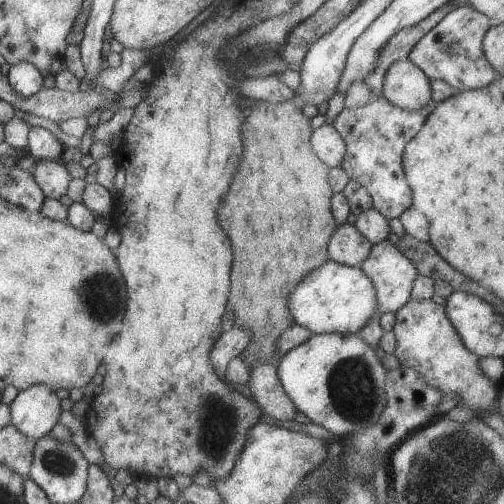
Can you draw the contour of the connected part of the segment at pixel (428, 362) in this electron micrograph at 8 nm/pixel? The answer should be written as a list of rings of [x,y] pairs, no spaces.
[[[410,298],[394,313],[395,324],[392,332],[396,340],[393,354],[405,368],[413,368],[419,378],[431,388],[437,388],[442,394],[451,393],[459,398],[457,405],[473,410],[498,410],[500,383],[489,380],[479,364],[479,357],[469,352],[451,322],[443,306],[431,299],[415,300]]]

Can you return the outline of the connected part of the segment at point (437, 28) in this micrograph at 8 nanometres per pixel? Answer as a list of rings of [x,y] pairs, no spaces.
[[[467,3],[455,7],[412,46],[407,58],[429,81],[447,82],[456,92],[483,88],[497,76],[482,51],[482,38],[487,28],[492,25],[490,18],[483,16]]]

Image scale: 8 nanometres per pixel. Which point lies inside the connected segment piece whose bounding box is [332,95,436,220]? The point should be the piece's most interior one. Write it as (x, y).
(375, 134)

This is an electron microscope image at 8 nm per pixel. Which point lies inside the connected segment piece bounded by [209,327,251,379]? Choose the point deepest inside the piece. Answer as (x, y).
(231, 343)

